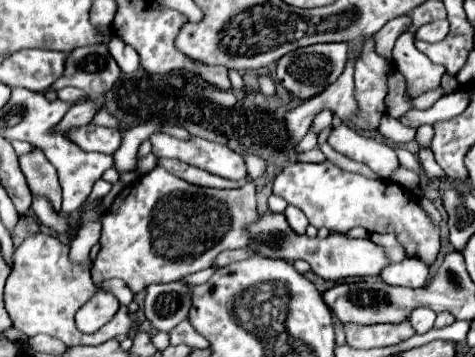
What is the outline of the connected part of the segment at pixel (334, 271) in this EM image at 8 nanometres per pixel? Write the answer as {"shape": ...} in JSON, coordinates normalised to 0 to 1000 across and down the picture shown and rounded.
{"shape":[[[560,594],[547,599],[543,616],[535,616],[518,650],[526,655],[522,695],[560,717],[560,723],[589,723],[602,734],[623,734],[623,728],[644,728],[657,745],[657,762],[669,768],[674,779],[686,784],[716,784],[716,779],[741,779],[741,773],[792,773],[804,745],[817,739],[813,711],[800,689],[783,683],[775,667],[749,672],[733,667],[728,655],[691,655],[682,672],[678,667],[653,667],[644,655],[623,655],[611,633],[598,599],[581,594]]]}

